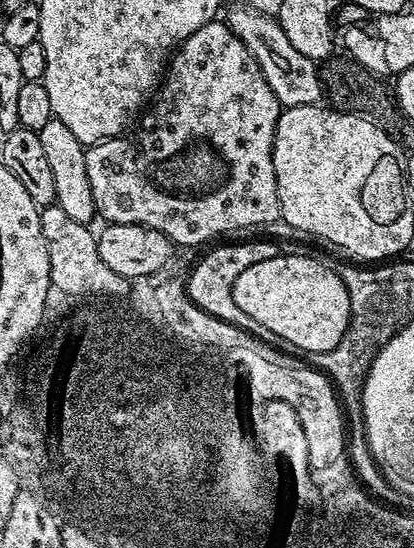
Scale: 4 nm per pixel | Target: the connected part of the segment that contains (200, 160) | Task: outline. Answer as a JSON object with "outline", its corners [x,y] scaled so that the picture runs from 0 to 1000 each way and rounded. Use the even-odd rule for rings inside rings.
{"outline":[[[543,36],[505,38],[500,46],[483,49],[483,57],[473,57],[452,75],[430,84],[408,113],[406,131],[399,135],[377,182],[341,215],[343,230],[292,250],[263,250],[256,257],[234,257],[208,272],[213,334],[222,341],[222,363],[234,394],[249,396],[244,401],[268,411],[345,411],[360,418],[374,418],[406,429],[406,436],[430,451],[488,447],[495,440],[514,442],[527,436],[514,436],[514,432],[527,432],[534,425],[565,425],[572,418],[623,418],[630,411],[657,409],[659,403],[679,405],[681,387],[667,349],[667,312],[657,305],[657,276],[667,224],[681,203],[684,193],[674,192],[657,159],[647,159],[647,144],[638,144],[638,130],[628,130],[609,93],[599,93],[599,86],[585,73],[565,64]]]}

